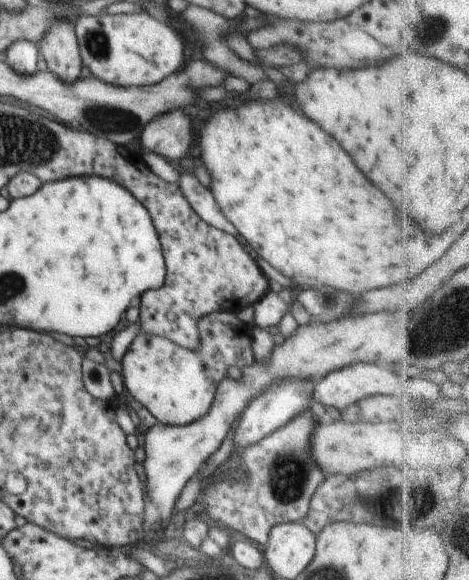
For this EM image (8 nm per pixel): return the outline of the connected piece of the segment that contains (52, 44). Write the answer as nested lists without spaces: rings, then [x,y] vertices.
[[[65,18],[53,22],[43,34],[38,49],[49,72],[57,74],[57,78],[67,84],[75,84],[75,80],[81,75],[83,63],[73,22]]]

